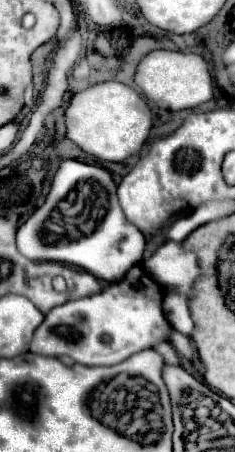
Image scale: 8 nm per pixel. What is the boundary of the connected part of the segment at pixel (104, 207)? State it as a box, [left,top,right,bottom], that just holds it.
[17,160,145,282]

